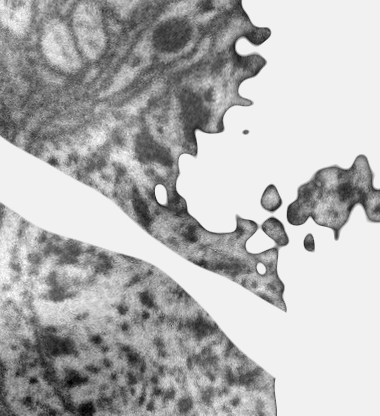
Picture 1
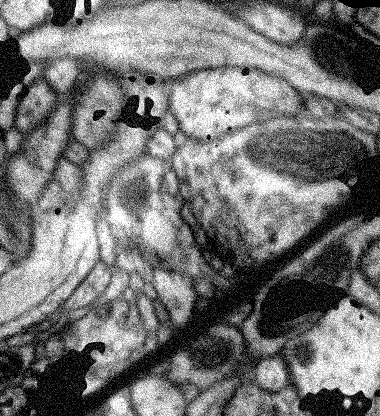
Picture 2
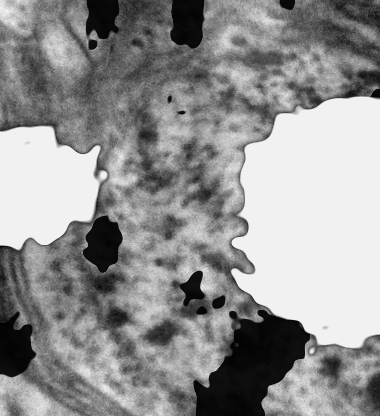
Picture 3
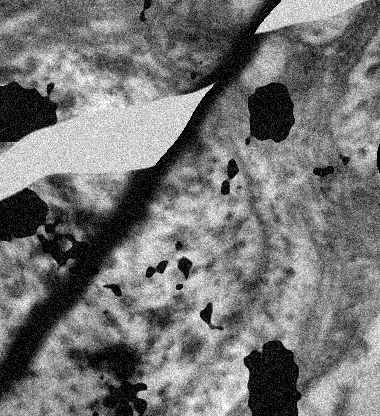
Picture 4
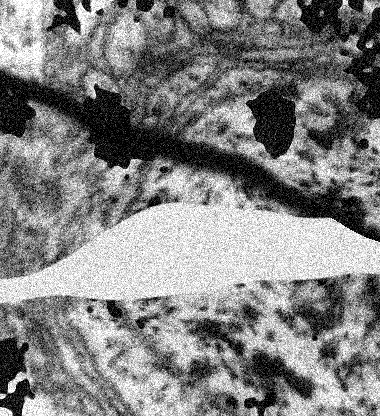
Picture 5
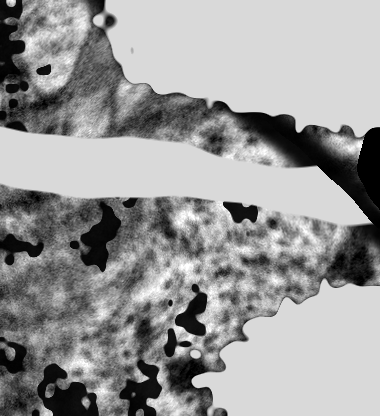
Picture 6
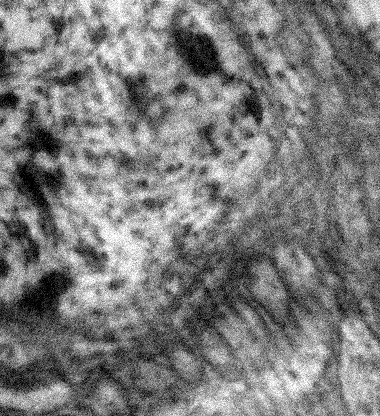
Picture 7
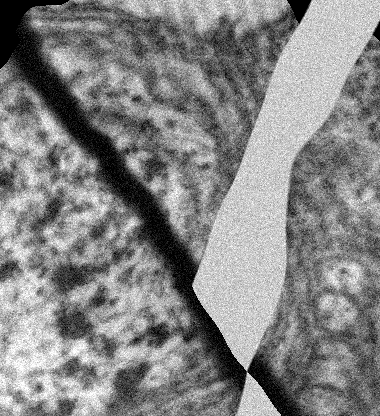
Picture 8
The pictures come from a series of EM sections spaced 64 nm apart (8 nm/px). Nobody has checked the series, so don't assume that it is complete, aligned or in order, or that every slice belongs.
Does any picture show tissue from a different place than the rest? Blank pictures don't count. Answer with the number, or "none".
2

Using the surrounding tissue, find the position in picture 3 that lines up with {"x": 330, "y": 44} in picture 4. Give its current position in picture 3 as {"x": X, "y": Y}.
{"x": 11, "y": 36}

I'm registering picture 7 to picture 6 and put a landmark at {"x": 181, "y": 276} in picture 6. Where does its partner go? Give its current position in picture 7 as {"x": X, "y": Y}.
{"x": 228, "y": 161}

